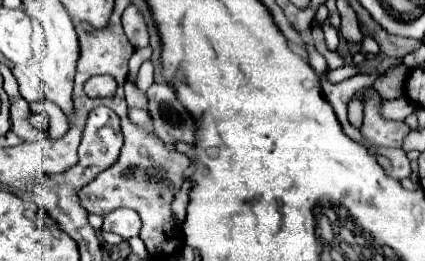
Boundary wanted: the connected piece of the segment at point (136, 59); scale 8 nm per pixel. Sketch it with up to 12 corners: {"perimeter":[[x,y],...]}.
{"perimeter":[[150,46],[135,49],[129,60],[129,81],[135,83],[140,66],[150,58]]}

